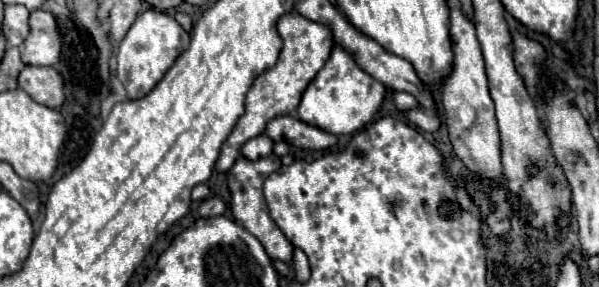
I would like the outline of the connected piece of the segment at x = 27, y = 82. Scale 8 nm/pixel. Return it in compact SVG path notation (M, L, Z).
M25 66L19 72L19 86L39 104L47 108L59 108L65 100L61 76L55 68Z

